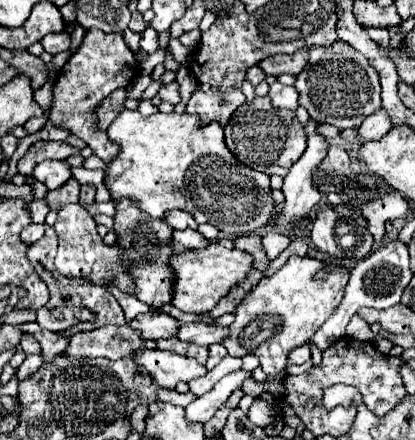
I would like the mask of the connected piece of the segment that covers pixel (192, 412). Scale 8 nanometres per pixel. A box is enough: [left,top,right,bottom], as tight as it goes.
[187,370,251,424]

